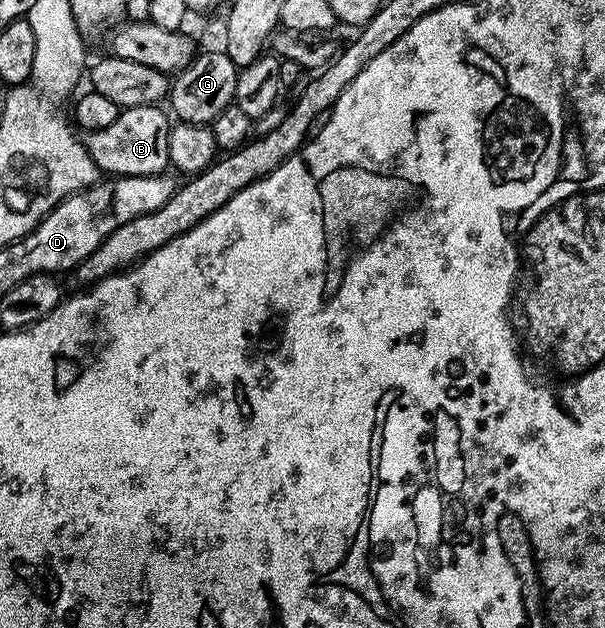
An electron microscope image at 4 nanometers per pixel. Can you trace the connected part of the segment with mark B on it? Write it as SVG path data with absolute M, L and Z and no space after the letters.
M151 104L121 109L118 120L106 128L89 130L82 141L94 160L97 171L104 176L125 178L139 174L162 174L169 169L168 132L170 114L163 105Z

